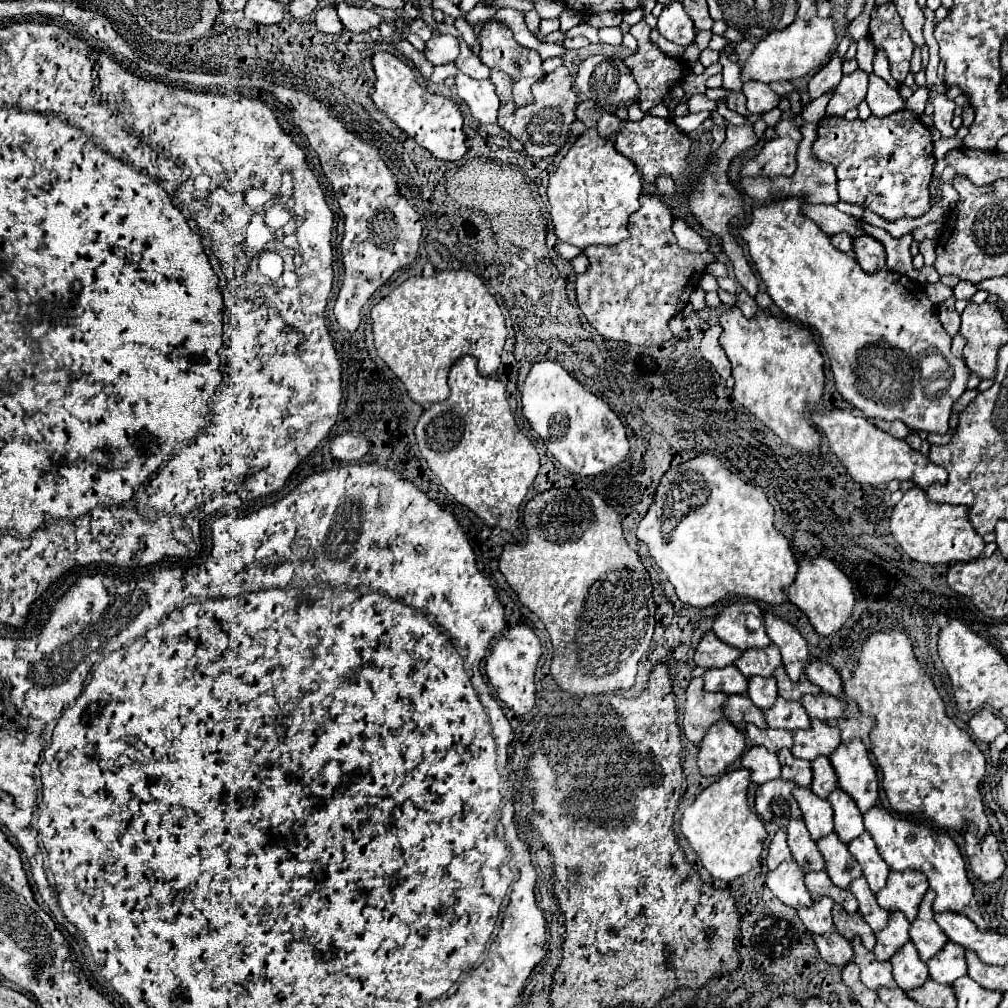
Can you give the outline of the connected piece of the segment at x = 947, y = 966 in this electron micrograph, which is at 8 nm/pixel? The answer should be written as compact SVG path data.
M948 941L926 965L928 965L930 979L942 985L952 985L956 979L966 975L964 949L962 945L954 945L952 941Z

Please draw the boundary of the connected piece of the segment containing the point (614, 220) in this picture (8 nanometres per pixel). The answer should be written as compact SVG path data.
M588 129L582 133L576 143L570 147L566 157L560 161L558 169L550 177L548 183L548 201L550 201L550 217L554 225L554 233L560 241L586 249L588 245L616 245L628 239L628 217L640 209L638 197L642 193L642 179L636 165L616 151L612 141L598 137L596 129Z

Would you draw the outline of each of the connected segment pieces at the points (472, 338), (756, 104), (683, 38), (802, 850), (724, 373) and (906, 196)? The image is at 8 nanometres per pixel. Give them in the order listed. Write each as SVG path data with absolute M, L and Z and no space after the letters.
M436 271L432 277L410 277L388 297L372 307L372 333L378 357L404 383L410 399L422 407L448 399L448 371L456 359L472 355L478 359L482 377L490 377L500 367L500 353L506 341L506 327L496 299L488 293L484 281L470 271Z
M744 85L742 87L746 99L748 99L748 111L750 113L766 113L774 107L778 107L778 103L782 101L780 95L776 95L768 85Z
M670 3L662 9L656 29L668 41L684 45L684 47L690 45L696 37L694 23L690 21L690 17L686 17L686 11L678 3Z
M792 819L790 825L786 827L786 835L788 835L788 845L792 849L792 857L796 859L796 863L800 865L800 869L804 873L824 869L822 855L820 855L816 843L812 841L802 819L798 819L798 821Z
M720 325L710 327L710 329L704 333L704 337L702 337L700 351L702 351L702 357L704 357L706 361L710 361L712 367L718 371L718 375L724 377L724 379L728 379L728 377L730 377L730 361L728 361L724 349L722 349L720 343L718 343L720 333L722 333L722 327L720 327Z
M894 113L888 117L870 117L868 121L846 121L844 117L824 117L818 123L818 139L814 141L812 153L836 169L840 201L862 205L872 213L878 213L886 221L902 217L920 217L930 209L928 185L934 169L932 135L930 129L920 121L916 113Z

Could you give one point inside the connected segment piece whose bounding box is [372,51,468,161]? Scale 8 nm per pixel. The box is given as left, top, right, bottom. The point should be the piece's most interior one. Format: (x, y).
(435, 122)

